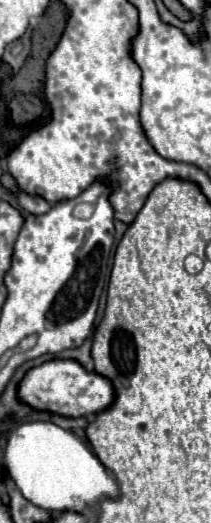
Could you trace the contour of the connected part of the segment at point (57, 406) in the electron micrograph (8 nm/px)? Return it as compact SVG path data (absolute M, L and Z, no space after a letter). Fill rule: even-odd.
M48 360L40 366L34 366L26 372L22 382L18 384L16 396L20 402L28 404L34 410L44 410L52 414L60 414L66 418L78 418L102 412L114 400L114 390L108 378L86 372L76 360Z

